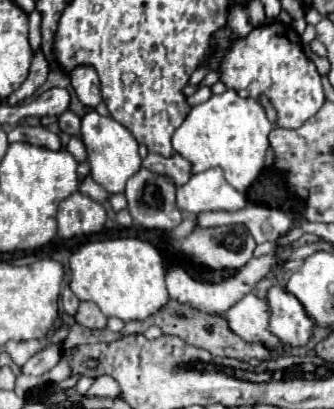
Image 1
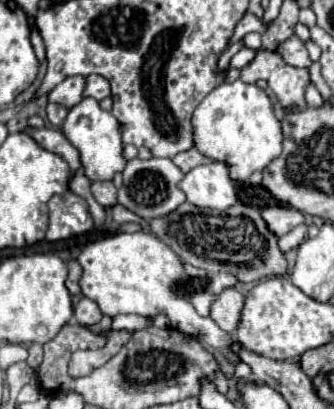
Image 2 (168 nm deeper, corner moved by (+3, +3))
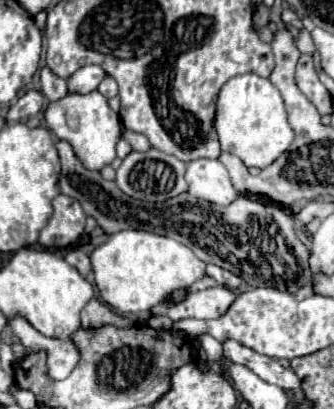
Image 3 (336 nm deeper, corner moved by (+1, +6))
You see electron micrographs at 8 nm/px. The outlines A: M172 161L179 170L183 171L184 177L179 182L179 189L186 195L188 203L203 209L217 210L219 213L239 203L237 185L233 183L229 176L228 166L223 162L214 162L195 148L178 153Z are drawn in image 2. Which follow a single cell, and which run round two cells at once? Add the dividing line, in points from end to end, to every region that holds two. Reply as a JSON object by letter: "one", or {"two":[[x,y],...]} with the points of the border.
{"A":{"two":[[213,161],[193,166],[184,174]]}}

